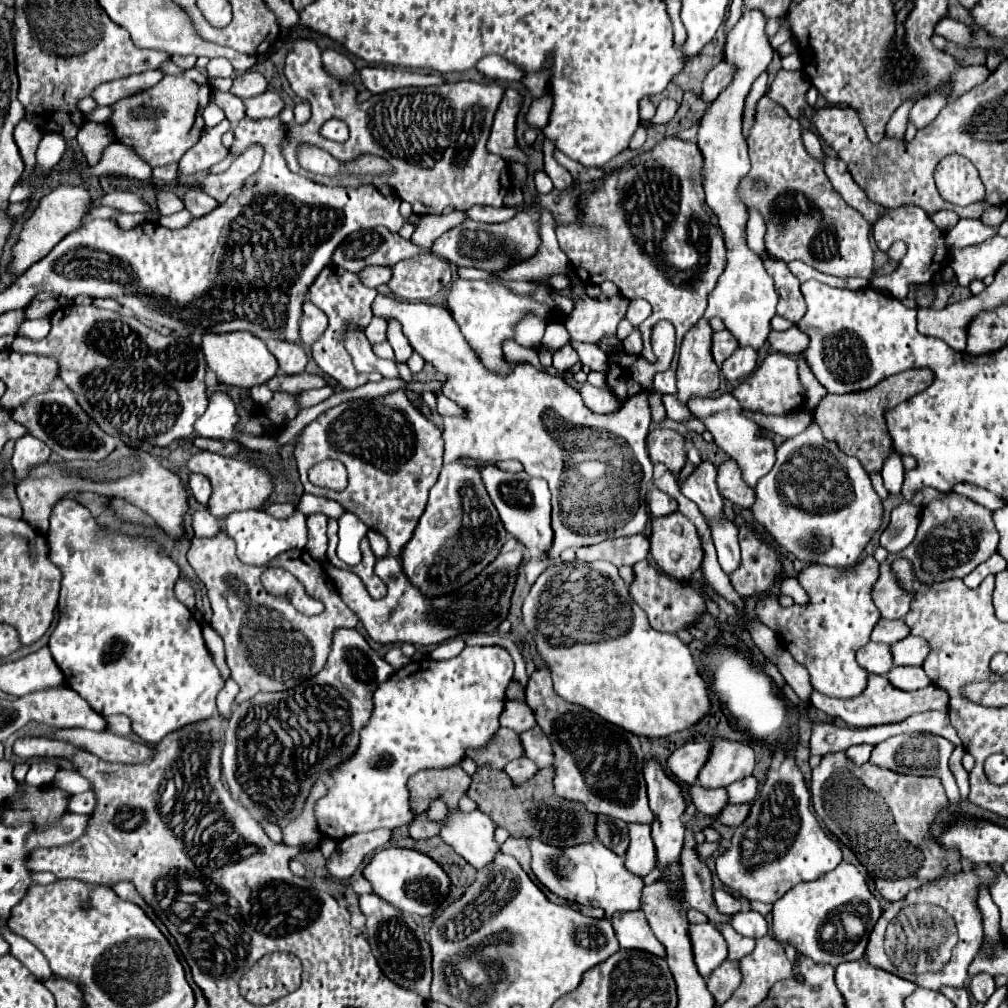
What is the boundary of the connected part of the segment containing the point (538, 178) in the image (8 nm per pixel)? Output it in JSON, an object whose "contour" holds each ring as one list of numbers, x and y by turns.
{"contour":[[543,170,535,172,533,178,535,178,535,186,537,186,539,194,549,194,553,190,553,182,551,182,551,178]]}

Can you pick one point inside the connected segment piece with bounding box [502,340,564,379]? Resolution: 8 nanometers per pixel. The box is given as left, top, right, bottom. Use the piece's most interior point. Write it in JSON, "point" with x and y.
{"point":[513,352]}

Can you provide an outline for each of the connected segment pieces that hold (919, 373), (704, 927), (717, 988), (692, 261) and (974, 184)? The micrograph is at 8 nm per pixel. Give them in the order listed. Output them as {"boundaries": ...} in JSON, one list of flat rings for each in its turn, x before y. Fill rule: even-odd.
{"boundaries":[[[911,368,907,372,895,374,879,382,871,390,853,392,853,394,825,394,819,404,813,410,813,422,819,424,823,430,823,436,831,442,835,442,847,456,859,458,863,468,871,472,881,472,885,460,895,452,891,434,887,430,885,412,889,408,895,408,897,404,909,400,911,396,927,390,931,382,935,380,935,374,929,368]],[[711,922,691,924,691,948,699,974,707,980,709,974,727,958,727,944]],[[725,960,707,980,707,988,711,990,717,1006,723,1004,725,1000,729,1000,729,996,733,994,733,990,739,986,741,982,741,974,739,974,739,966,737,962]],[[665,136,651,150,635,156,619,170,607,172,603,178,595,180,597,188,591,192,583,192,577,200,579,218,571,224,561,224,555,228,561,250,573,264,575,274,585,284,601,284,603,280,611,280,619,286,621,294,627,300,643,298,653,306,651,316,639,326,643,338,643,358,655,362,649,336,651,328,659,320,669,320,676,332,676,350,671,368,655,374,653,388,661,394,677,394,675,388,675,368,685,332,695,326,695,322,703,316,707,308,707,296,715,288,719,274,723,274,723,266,727,266,727,244,723,244,723,232,719,230,717,218,707,210,705,194,703,194,703,156,695,142,685,142,675,136],[649,222,669,222,657,244,653,244,653,236,649,236]],[[945,156,935,169,934,179,939,194,947,202,961,207,985,202,985,186,965,156]]]}

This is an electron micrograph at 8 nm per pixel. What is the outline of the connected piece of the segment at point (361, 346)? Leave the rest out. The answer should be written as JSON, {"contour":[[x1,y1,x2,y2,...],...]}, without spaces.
{"contour":[[351,326,351,330,347,330,347,334,343,334,343,342,359,372,379,372,385,378,399,376,395,360,377,358,371,350,371,344,367,342,367,336,363,334,363,330,359,330,359,326]]}

